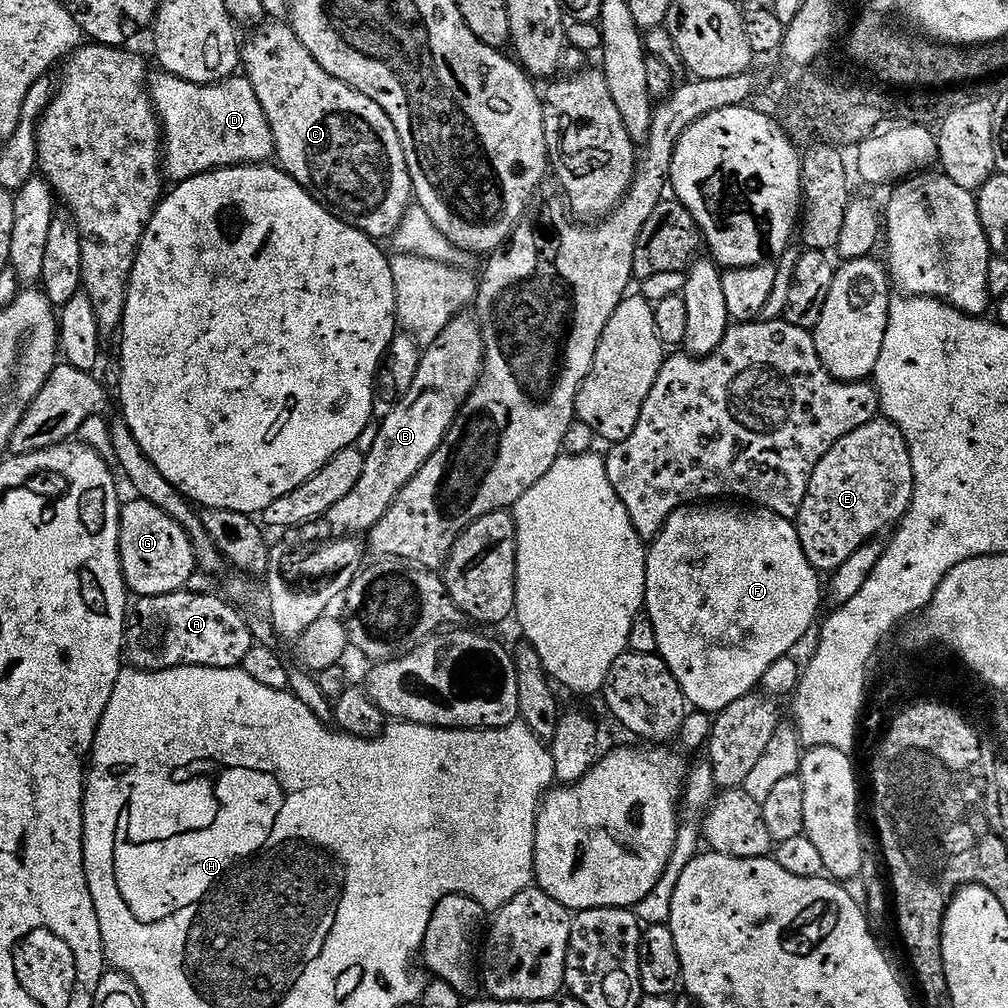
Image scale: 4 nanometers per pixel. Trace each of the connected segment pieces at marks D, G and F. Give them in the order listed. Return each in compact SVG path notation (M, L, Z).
M161 71L150 80L150 95L156 115L160 117L162 129L162 168L167 179L172 182L188 180L203 172L214 172L217 168L235 168L246 164L264 164L273 159L276 143L270 130L270 122L254 94L252 83L237 74L231 80L221 80L218 84L191 84L182 78Z
M139 498L125 503L120 510L120 561L124 571L124 583L133 597L165 596L171 592L178 592L189 587L192 575L198 572L195 552L186 530L178 522L172 520L170 515L150 502Z
M697 502L674 510L670 518L664 524L663 530L659 532L656 539L651 541L647 549L648 561L646 562L646 594L644 595L644 606L646 609L646 620L652 623L652 632L656 635L655 651L666 662L666 666L674 674L678 686L684 691L684 697L688 699L689 705L700 712L715 714L726 710L734 702L738 702L744 696L749 695L761 683L764 675L774 662L787 657L791 648L807 634L817 623L816 611L820 608L820 580L821 573L806 558L806 550L802 550L800 535L795 523L782 518L773 512L767 512L764 508L755 506L736 506L731 508L728 502Z

